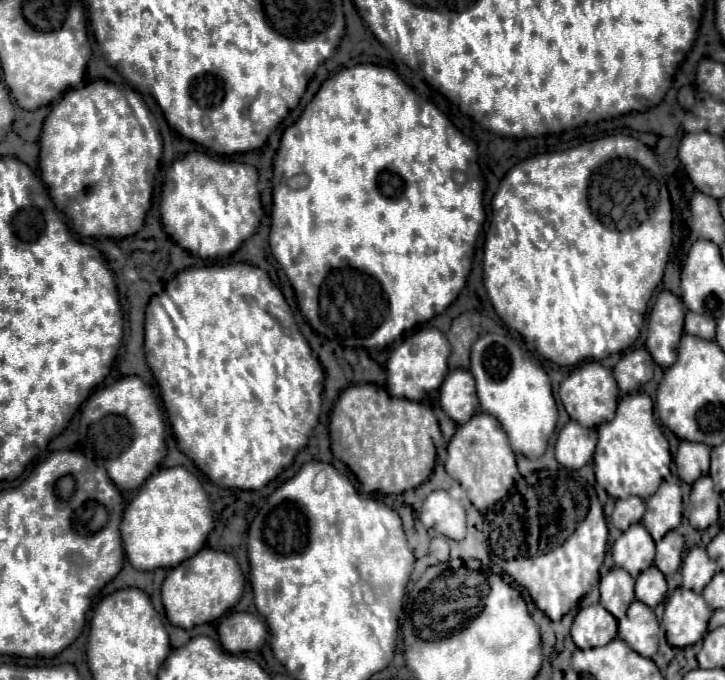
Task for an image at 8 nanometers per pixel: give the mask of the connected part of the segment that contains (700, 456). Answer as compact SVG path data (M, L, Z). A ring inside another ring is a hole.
M683 440L675 456L679 478L687 484L693 484L703 474L709 474L709 452L709 446Z

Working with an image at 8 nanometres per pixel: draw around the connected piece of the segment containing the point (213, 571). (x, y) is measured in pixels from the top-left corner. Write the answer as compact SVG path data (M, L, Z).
M205 546L203 550L199 550L199 554L169 570L161 586L161 600L169 622L173 626L191 630L193 626L217 620L231 606L235 606L243 594L243 586L245 580L237 560L227 552L219 552Z

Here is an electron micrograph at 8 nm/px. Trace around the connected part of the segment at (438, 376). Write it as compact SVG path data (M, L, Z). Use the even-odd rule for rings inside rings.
M421 328L407 336L399 348L395 348L387 360L387 392L393 398L419 400L423 394L439 390L447 374L449 342L437 328Z

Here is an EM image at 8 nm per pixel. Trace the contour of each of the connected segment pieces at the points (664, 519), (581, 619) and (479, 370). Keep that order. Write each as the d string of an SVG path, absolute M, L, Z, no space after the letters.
M663 482L659 490L645 500L647 512L643 516L643 526L649 530L649 534L659 540L667 530L673 530L681 522L681 486L675 482Z
M601 604L581 608L573 620L571 636L577 648L605 646L617 636L617 620Z
M483 334L473 344L471 374L477 382L481 410L499 418L515 454L523 454L531 460L539 458L557 424L557 404L551 394L549 376L523 356L511 338L501 334Z

